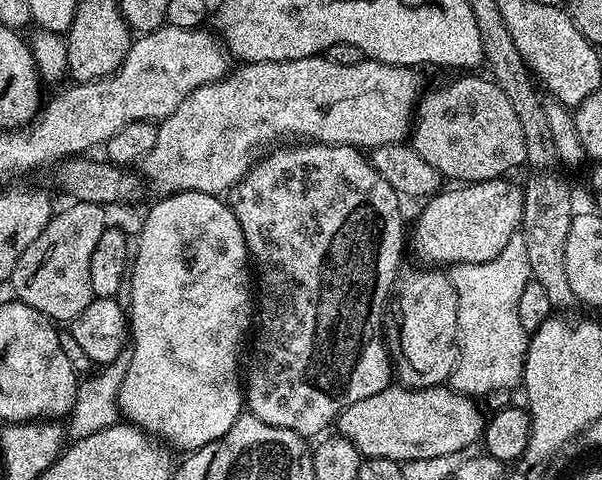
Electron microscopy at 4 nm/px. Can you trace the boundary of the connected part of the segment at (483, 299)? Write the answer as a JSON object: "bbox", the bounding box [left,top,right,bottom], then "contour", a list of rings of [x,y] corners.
{"bbox":[449,233,532,397],"contour":[[[517,233],[493,261],[460,263],[449,271],[457,293],[459,314],[459,363],[451,374],[453,391],[472,397],[490,397],[496,391],[510,392],[523,382],[523,356],[527,353],[529,332],[517,317],[517,305],[527,283],[532,282],[529,253]]]}

